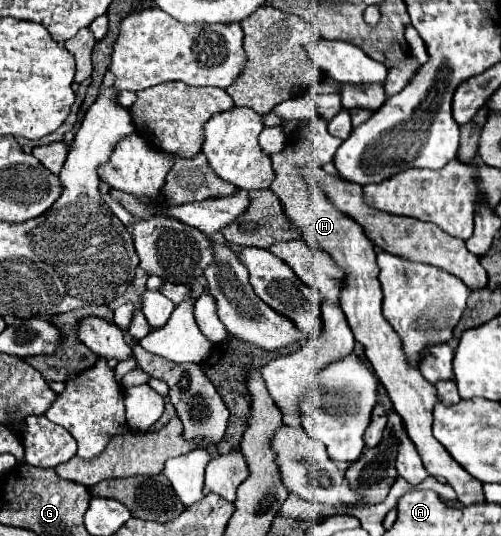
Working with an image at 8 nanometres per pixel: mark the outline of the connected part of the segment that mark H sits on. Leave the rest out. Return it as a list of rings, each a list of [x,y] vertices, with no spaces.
[[[316,116],[312,134],[304,138],[288,140],[282,152],[272,154],[272,166],[276,172],[276,178],[270,188],[282,200],[284,212],[288,214],[288,218],[302,230],[302,238],[310,246],[326,250],[336,260],[336,264],[346,272],[346,290],[342,290],[342,310],[350,322],[354,338],[364,346],[368,362],[372,364],[378,380],[384,384],[396,412],[402,416],[406,432],[410,440],[416,444],[428,474],[436,478],[444,478],[456,490],[460,504],[470,506],[470,504],[482,502],[484,500],[482,482],[474,480],[474,476],[470,476],[454,458],[450,458],[446,448],[432,434],[432,420],[434,420],[432,412],[434,412],[434,406],[438,404],[436,388],[424,380],[418,368],[410,368],[406,364],[406,356],[402,356],[402,342],[398,340],[398,334],[394,332],[394,328],[382,316],[382,290],[378,282],[374,242],[366,236],[364,228],[356,220],[352,220],[350,216],[346,216],[334,206],[334,202],[328,198],[326,192],[312,188],[302,176],[304,166],[312,166],[312,164],[324,166],[332,162],[336,150],[342,144],[342,140],[332,136],[326,126],[328,122]]]

